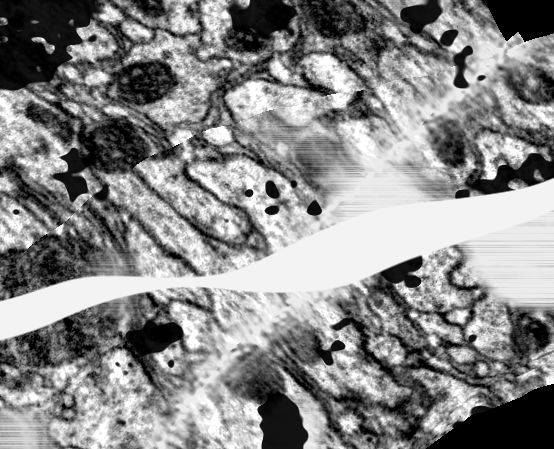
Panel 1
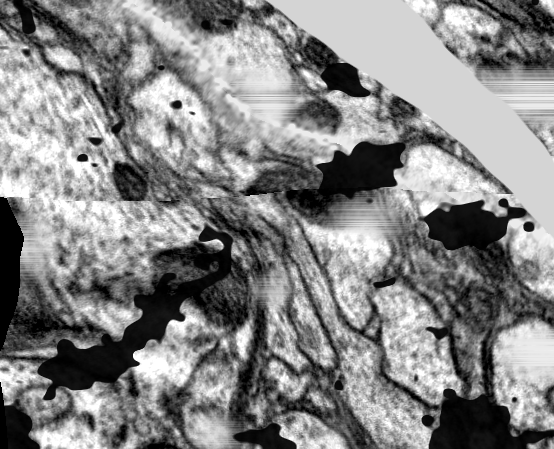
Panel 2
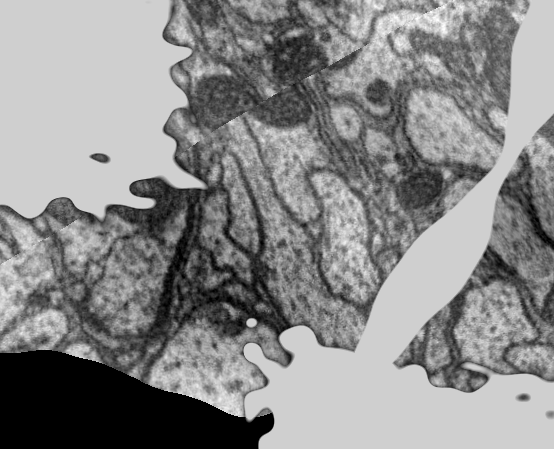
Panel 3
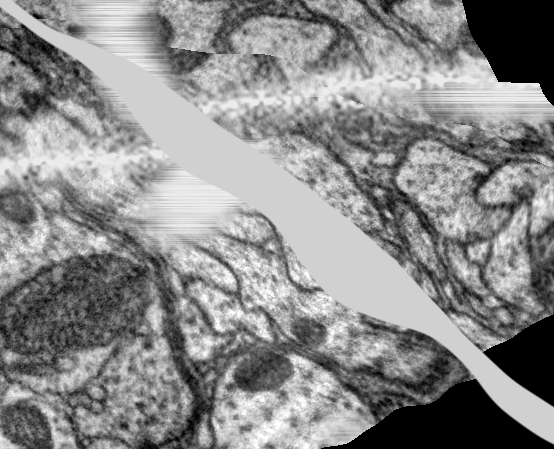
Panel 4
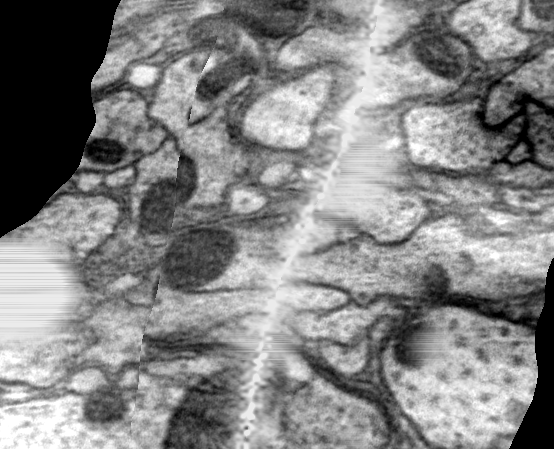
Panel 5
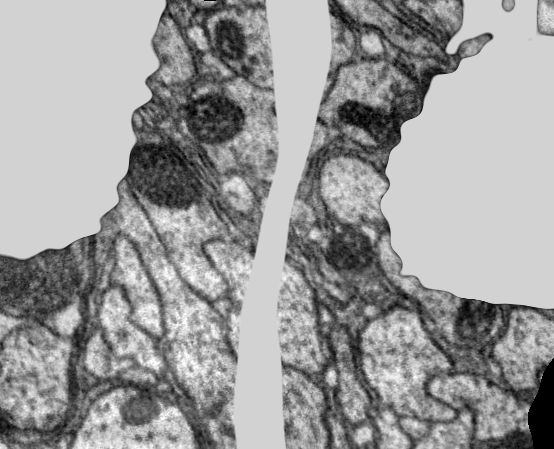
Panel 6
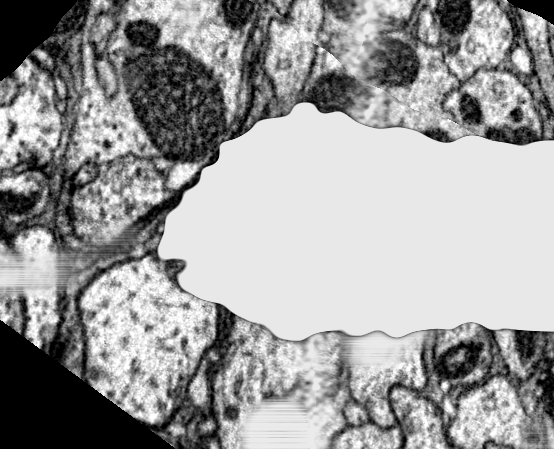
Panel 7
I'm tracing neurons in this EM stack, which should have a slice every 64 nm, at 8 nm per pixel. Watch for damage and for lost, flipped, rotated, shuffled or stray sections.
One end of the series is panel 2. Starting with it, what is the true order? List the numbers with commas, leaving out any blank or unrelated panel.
2, 7, 3, 6, 5, 4, 1

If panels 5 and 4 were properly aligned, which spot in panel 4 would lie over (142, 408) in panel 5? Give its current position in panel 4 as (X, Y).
(25, 242)

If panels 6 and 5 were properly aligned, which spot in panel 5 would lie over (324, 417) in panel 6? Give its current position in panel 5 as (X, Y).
(476, 223)

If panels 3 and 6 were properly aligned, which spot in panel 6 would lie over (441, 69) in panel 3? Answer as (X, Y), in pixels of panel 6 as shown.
(368, 136)

